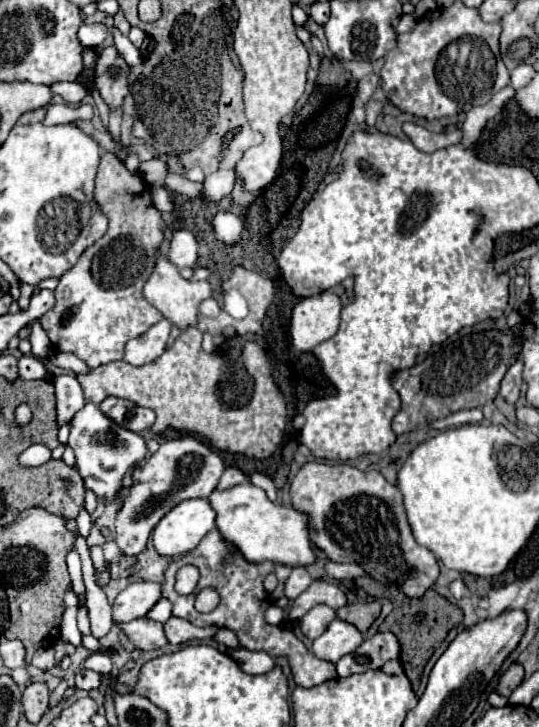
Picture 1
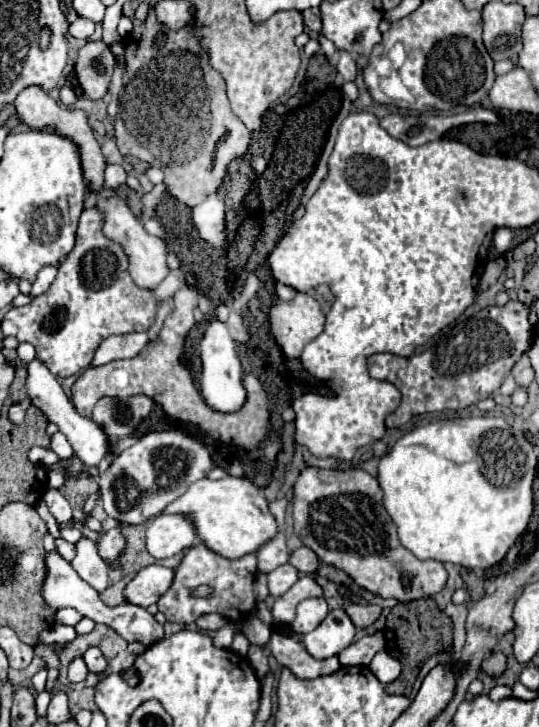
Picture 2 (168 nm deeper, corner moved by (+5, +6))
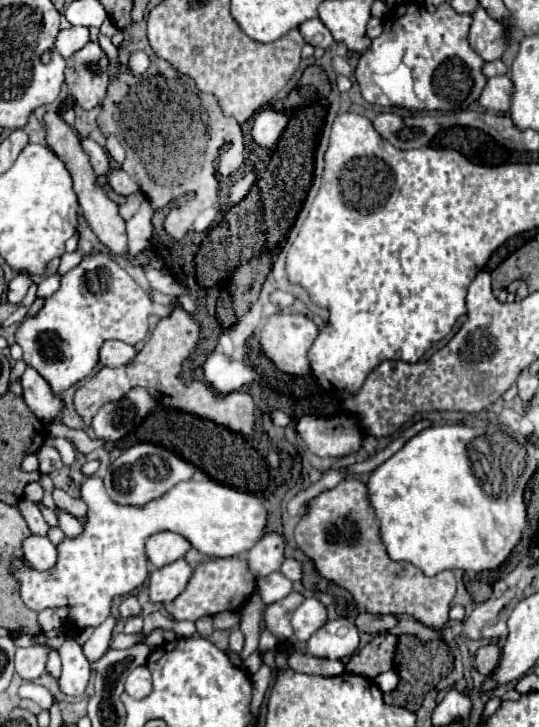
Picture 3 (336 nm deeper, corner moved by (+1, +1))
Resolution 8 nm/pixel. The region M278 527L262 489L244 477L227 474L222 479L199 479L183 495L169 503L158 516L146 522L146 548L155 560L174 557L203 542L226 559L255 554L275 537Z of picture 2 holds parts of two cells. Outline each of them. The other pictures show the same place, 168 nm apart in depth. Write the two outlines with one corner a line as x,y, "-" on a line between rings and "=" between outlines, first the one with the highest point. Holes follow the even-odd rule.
230,474
222,479
203,478
192,483
160,514
186,515
198,540
214,553
231,560
255,554
275,537
278,530
262,489
244,477
232,477
=
158,514
146,522
146,548
155,560
174,557
198,542
195,528
186,515

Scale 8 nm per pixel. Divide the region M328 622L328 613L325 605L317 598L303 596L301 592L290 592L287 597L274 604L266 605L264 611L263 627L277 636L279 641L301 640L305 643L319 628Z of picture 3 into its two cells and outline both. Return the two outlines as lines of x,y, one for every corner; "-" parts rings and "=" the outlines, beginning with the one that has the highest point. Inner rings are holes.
290,592
287,597
274,604
266,605
263,627
277,636
279,641
293,640
294,632
290,627
293,612
305,601
301,592
=
307,597
303,604
295,609
290,620
290,627
294,632
293,640
305,643
327,622
328,613
325,605
317,598

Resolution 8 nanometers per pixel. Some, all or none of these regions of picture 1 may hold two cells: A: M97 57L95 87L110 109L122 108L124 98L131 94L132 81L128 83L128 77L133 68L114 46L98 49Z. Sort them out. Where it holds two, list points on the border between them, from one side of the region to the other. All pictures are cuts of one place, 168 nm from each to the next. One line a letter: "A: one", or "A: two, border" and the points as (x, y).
A: one

